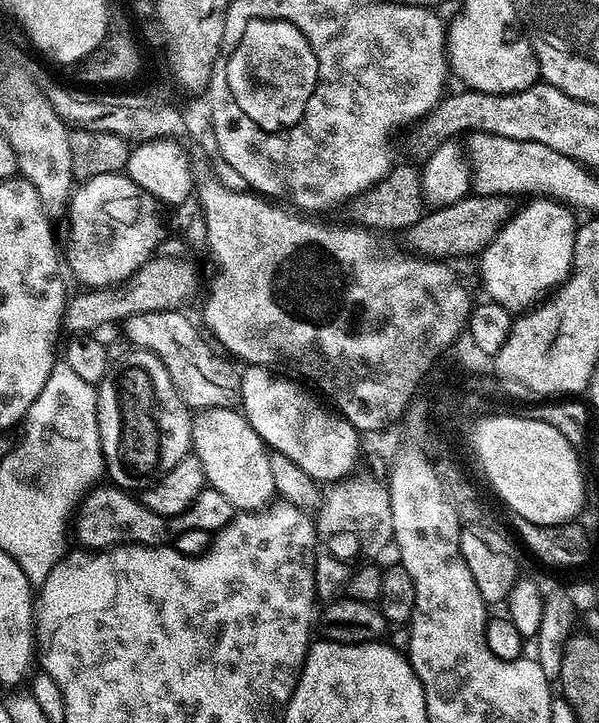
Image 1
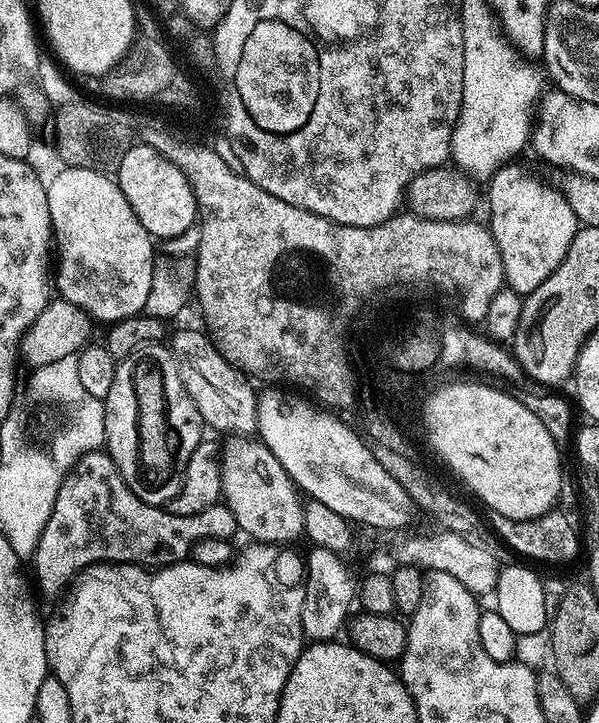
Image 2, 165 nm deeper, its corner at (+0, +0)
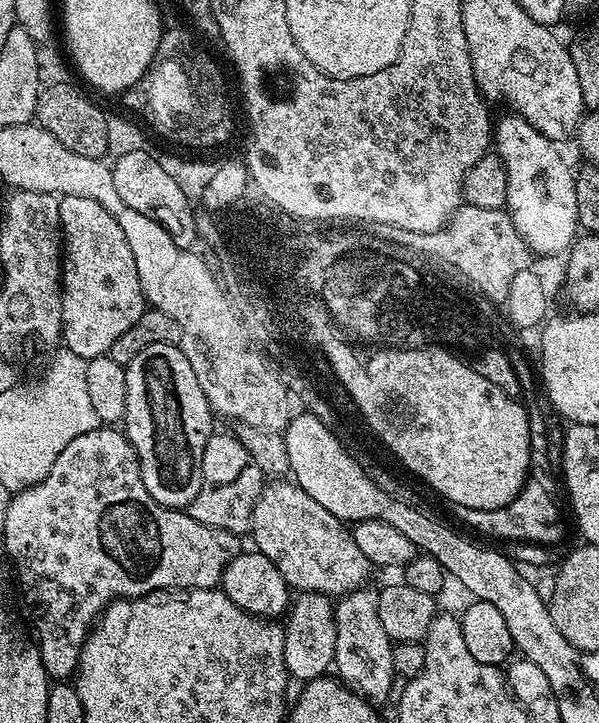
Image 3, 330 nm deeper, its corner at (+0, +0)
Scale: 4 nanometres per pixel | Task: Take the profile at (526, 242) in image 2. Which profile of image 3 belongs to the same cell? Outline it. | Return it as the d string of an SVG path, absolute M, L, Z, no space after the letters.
M507 114L494 124L494 148L506 170L506 211L514 222L518 234L526 246L537 257L555 256L571 249L578 236L578 204L576 202L576 177L573 169L568 169L566 161L560 157L557 145L546 134L534 130L526 118Z

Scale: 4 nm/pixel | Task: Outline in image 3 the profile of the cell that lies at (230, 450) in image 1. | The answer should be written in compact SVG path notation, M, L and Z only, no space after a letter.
M284 478L273 479L260 492L250 533L250 539L256 543L253 544L255 551L266 554L278 566L289 589L343 598L367 581L364 579L374 565L358 550L351 531L338 517L330 514L326 506L318 506L299 484L288 482Z

